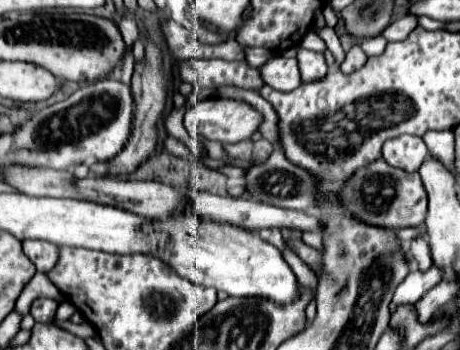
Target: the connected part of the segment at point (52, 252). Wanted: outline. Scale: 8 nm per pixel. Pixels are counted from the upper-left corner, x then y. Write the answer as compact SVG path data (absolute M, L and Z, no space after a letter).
M22 241L22 251L42 273L50 271L58 261L58 247L46 241Z

